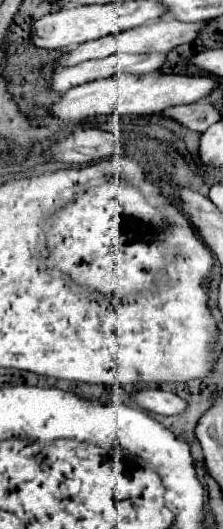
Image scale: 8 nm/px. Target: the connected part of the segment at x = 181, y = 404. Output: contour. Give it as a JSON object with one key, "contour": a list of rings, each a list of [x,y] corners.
{"contour":[[[144,389],[132,393],[132,405],[158,415],[182,415],[188,407],[184,399],[168,389]]]}

